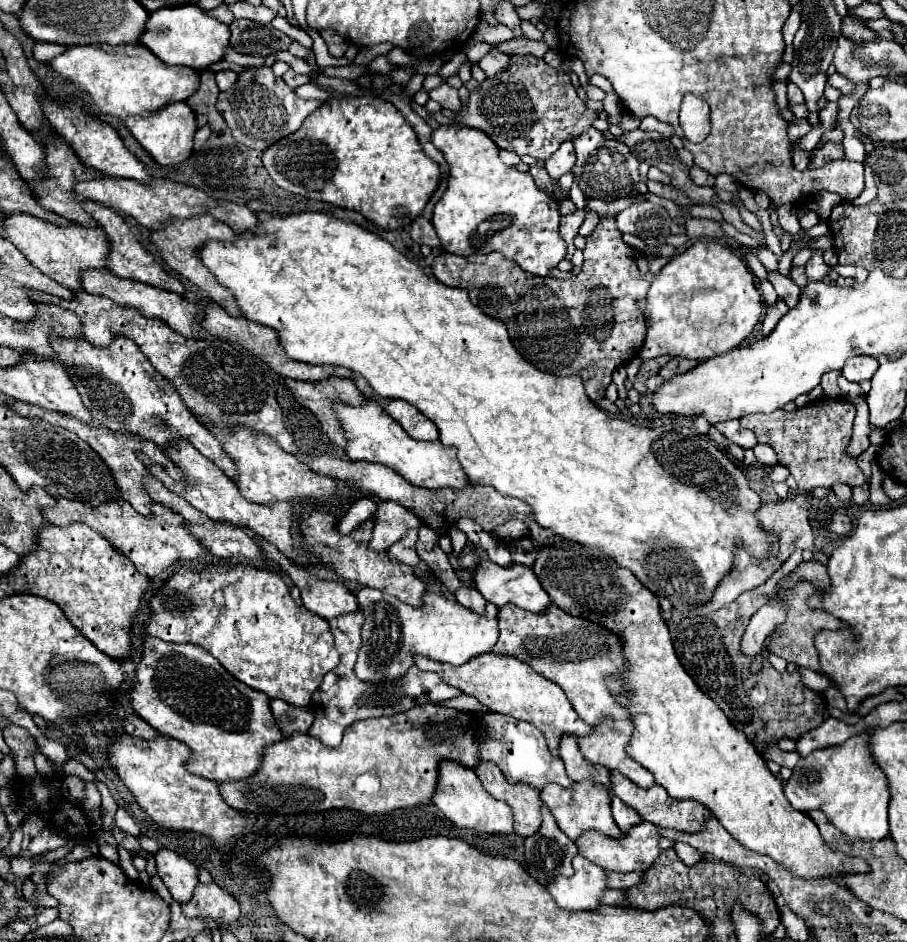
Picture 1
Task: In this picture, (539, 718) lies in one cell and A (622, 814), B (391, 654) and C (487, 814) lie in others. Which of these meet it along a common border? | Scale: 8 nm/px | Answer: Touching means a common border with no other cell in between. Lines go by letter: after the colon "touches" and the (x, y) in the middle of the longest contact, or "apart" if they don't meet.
A: apart
B: touches (446, 662)
C: apart

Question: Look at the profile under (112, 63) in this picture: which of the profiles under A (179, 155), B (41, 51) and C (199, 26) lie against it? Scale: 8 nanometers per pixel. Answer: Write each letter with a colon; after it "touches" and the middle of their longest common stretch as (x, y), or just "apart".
A: touches (156, 110)
B: touches (58, 55)
C: touches (164, 61)

